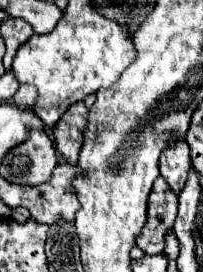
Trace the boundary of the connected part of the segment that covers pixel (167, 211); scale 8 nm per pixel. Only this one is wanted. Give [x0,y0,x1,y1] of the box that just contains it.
[138,178,178,254]

